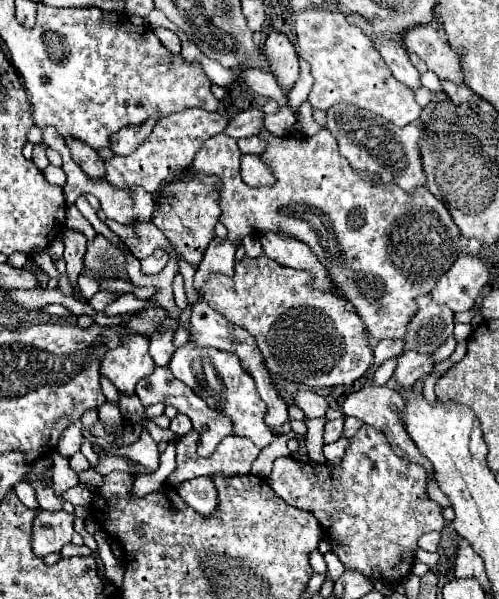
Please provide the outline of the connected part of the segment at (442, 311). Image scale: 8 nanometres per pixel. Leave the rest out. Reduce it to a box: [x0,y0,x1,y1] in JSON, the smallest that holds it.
[404,295,454,353]

